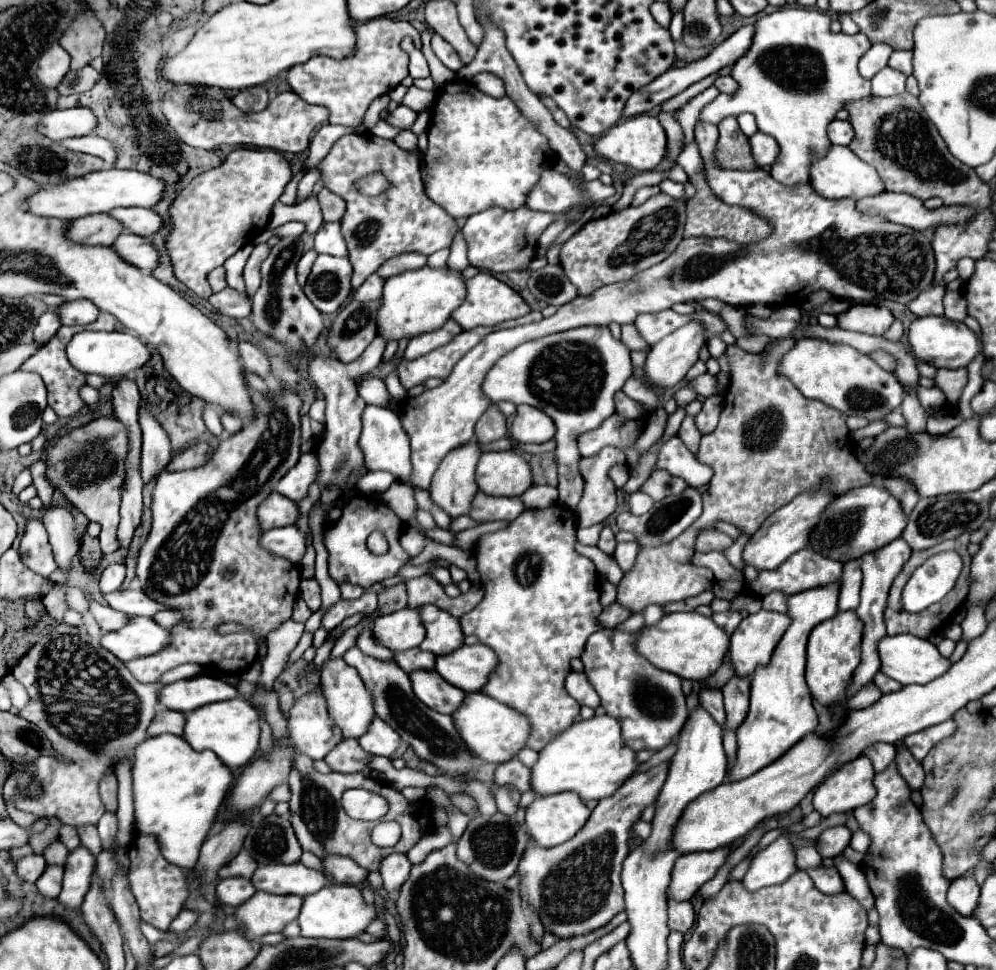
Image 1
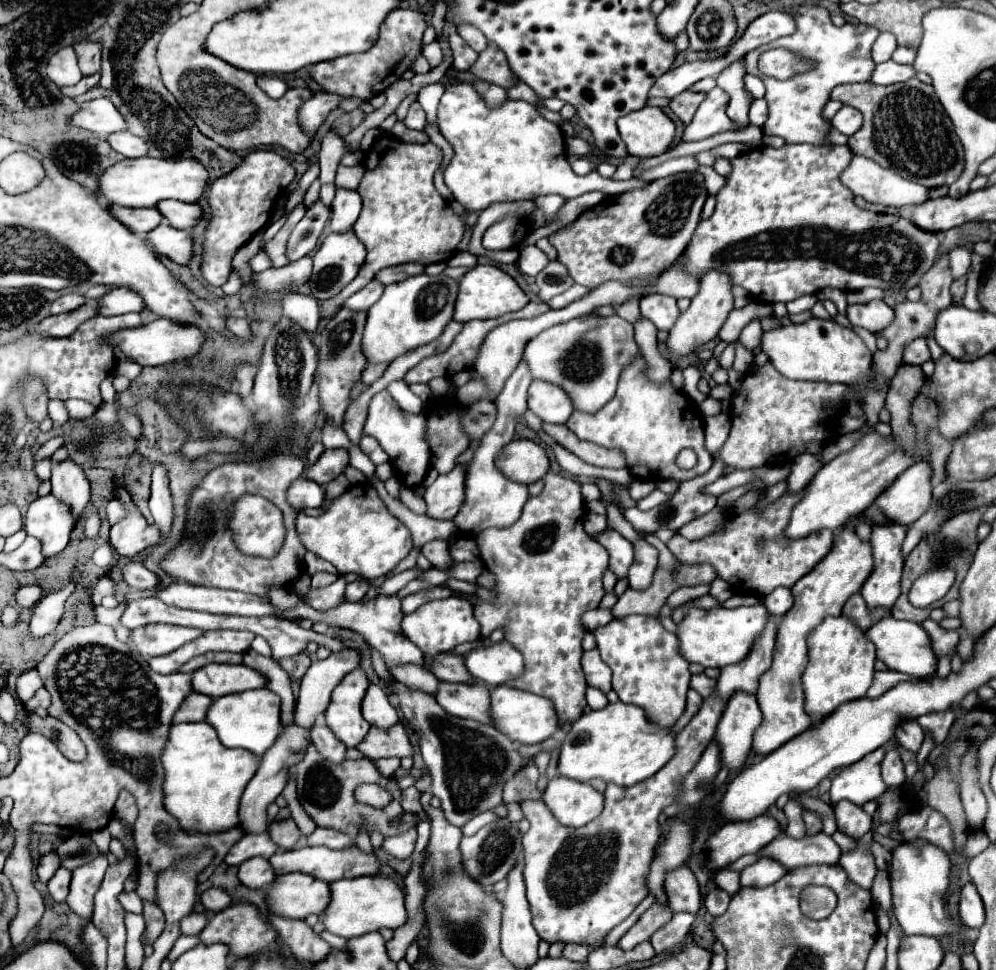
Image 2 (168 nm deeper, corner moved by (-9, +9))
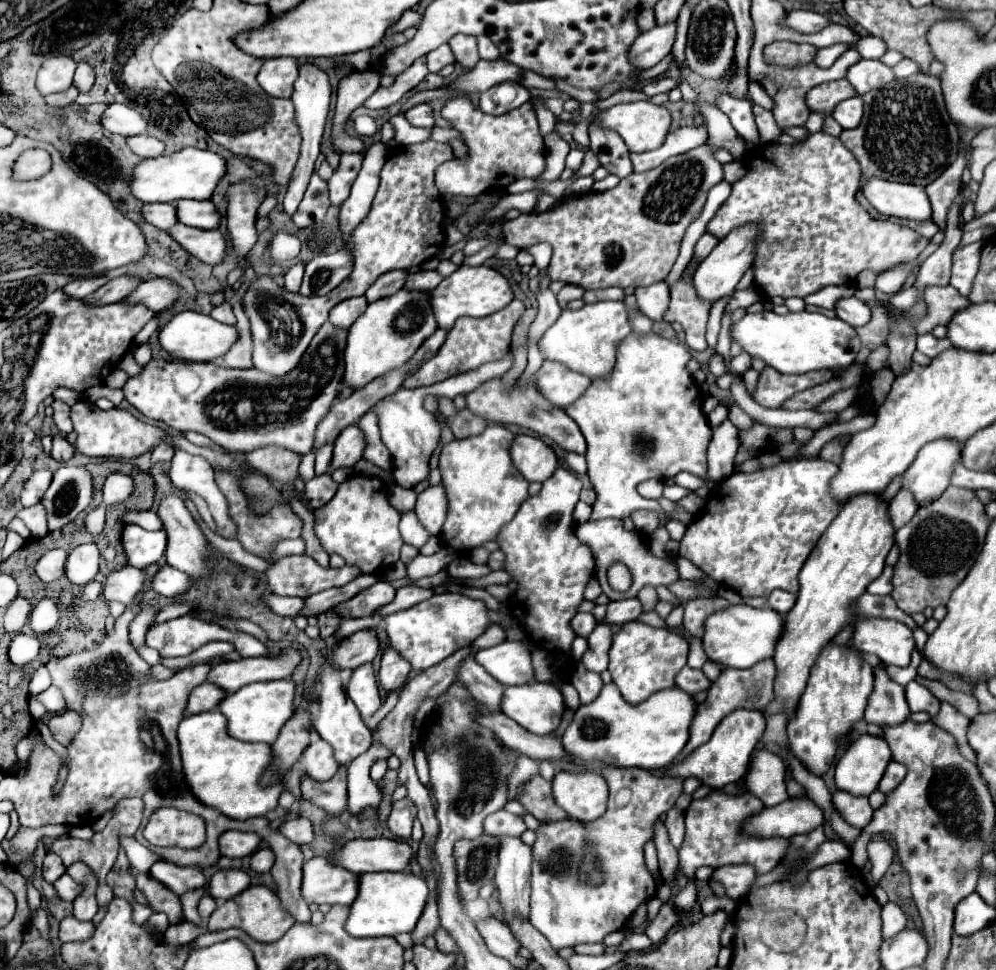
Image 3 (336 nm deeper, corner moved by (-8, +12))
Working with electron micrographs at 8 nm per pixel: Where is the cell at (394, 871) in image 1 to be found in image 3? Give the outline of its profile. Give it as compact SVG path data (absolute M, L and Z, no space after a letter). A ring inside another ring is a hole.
M400 799L392 803L392 811L388 815L388 827L398 839L410 839L414 819L416 819L416 805L410 799Z

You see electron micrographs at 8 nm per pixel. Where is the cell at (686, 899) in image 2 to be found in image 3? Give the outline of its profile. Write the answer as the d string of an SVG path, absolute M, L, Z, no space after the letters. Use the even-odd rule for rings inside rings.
M662 821L654 823L654 845L658 849L658 861L660 861L660 875L662 881L668 883L670 887L674 883L670 883L670 879L676 877L676 869L678 869L678 849L670 843L668 839L668 831L664 827Z

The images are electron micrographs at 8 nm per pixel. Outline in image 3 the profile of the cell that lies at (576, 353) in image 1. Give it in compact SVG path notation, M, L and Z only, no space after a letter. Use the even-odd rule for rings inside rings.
M624 301L586 303L578 311L564 311L544 333L540 349L546 359L564 363L572 371L582 371L584 375L590 375L590 379L598 379L610 375L616 361L616 347L628 333L632 333L632 325Z

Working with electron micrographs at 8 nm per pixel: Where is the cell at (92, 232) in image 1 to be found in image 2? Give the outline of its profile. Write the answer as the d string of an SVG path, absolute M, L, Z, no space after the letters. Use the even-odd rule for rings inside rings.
M113 206L109 210L133 234L147 234L149 230L153 230L155 226L159 226L161 220L163 220L163 216L159 214L159 210L155 210L155 208L135 208L135 210L131 210L131 208Z

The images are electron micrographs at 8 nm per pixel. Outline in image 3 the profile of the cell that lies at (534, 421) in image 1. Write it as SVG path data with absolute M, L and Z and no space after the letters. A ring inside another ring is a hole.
M546 361L538 369L536 379L538 379L540 393L552 405L562 407L562 409L566 409L570 403L574 403L574 399L578 399L592 383L590 377L576 373L556 361Z

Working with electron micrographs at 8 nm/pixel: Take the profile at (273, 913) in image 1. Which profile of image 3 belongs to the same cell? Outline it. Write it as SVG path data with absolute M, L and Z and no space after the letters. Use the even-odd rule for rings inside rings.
M312 857L304 863L302 895L316 905L352 905L358 897L358 877L328 857Z

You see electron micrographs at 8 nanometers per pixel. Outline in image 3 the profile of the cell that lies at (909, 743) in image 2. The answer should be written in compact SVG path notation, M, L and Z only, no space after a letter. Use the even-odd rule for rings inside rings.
M884 665L874 669L874 693L866 709L866 721L876 725L898 725L910 717L908 703L904 699L904 687L894 683Z

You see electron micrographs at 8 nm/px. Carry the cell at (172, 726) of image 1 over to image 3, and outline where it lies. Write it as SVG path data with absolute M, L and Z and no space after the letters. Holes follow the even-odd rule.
M202 683L198 685L190 699L188 699L188 707L186 713L204 713L204 711L212 711L220 705L220 701L226 697L226 691L222 691L220 687L216 687L214 683Z

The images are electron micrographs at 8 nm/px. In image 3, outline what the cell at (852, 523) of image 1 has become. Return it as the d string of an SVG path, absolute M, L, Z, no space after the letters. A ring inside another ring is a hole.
M938 439L922 447L914 463L904 471L902 487L910 489L918 505L940 497L950 485L950 475L962 457L962 443L956 439Z

